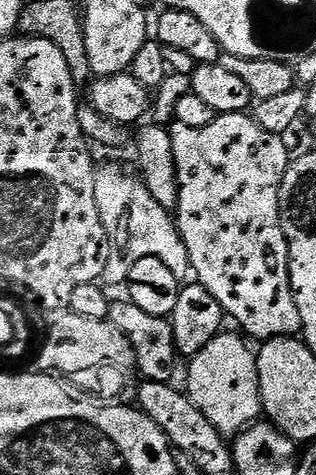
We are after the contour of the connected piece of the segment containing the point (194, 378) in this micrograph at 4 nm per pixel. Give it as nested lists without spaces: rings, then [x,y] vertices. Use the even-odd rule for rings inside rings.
[[[224,338],[210,341],[202,353],[191,356],[186,394],[222,436],[235,437],[245,427],[251,427],[262,415],[258,365],[253,348],[248,348],[249,344],[243,338]]]

